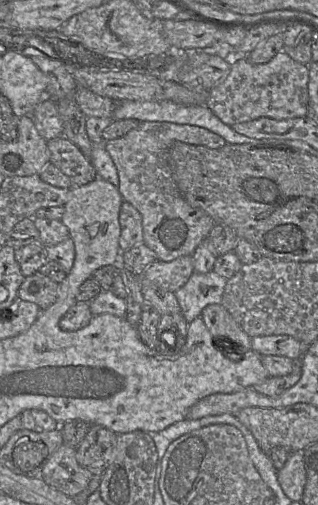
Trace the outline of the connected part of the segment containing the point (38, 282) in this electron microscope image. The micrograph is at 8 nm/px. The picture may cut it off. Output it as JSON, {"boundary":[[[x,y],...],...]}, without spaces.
{"boundary":[[[40,272],[24,277],[18,290],[18,299],[30,301],[39,306],[41,310],[52,305],[58,294],[59,283],[51,280]]]}

